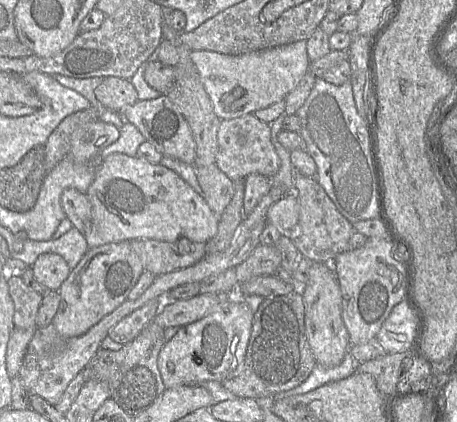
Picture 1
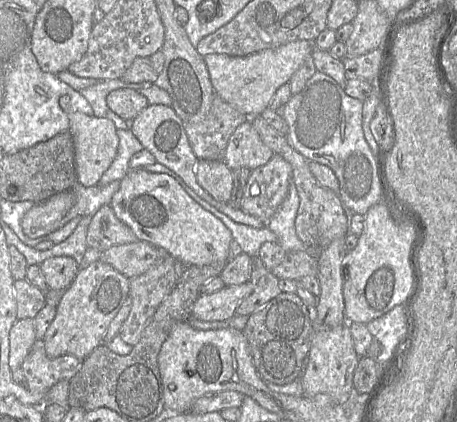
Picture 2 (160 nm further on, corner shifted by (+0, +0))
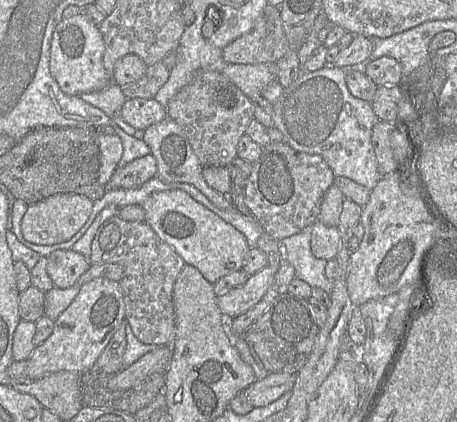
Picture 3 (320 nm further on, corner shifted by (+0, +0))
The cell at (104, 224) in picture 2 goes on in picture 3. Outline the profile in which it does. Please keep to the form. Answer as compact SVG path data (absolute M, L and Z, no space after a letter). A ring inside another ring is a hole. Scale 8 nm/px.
M115 215L107 219L97 230L91 244L91 264L122 263L124 273L119 281L125 306L125 318L134 335L144 344L171 345L175 336L175 310L173 286L185 266L185 261L175 250L163 242L146 222L131 222Z

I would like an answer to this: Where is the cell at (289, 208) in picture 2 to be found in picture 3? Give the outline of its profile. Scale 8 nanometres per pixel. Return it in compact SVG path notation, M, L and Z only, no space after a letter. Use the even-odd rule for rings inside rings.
M306 226L300 232L279 240L280 255L292 265L296 278L330 294L333 282L324 274L327 260L317 258L311 252L311 231L312 226Z

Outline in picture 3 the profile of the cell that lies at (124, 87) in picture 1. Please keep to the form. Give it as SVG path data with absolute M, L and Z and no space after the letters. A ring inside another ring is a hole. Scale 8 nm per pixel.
M134 98L124 102L119 117L135 130L144 131L163 121L167 117L167 112L166 107L155 99Z

